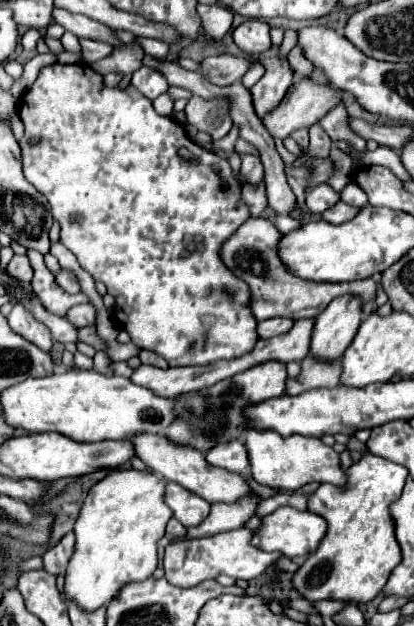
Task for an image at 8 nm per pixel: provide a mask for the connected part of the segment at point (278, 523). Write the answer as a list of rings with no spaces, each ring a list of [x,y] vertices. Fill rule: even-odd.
[[[279,508],[273,514],[263,518],[263,526],[255,532],[253,544],[259,546],[261,550],[267,552],[281,552],[287,558],[295,558],[295,556],[307,556],[313,554],[317,550],[317,546],[321,544],[321,540],[327,534],[327,522],[325,518],[321,518],[319,514],[313,514],[309,510],[301,512],[297,508]]]

